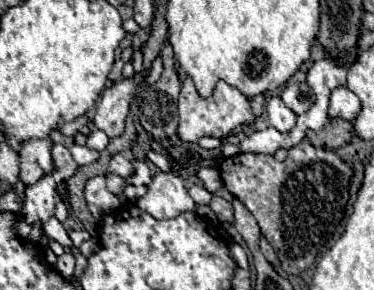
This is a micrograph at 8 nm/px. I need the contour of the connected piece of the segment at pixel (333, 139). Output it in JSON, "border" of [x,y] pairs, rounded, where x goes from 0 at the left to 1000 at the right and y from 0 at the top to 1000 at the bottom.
{"border":[[[877,414],[877,428],[861,448],[850,448],[850,455],[829,448],[829,455],[818,455],[818,469],[845,510],[898,517],[904,503],[941,483],[941,428],[930,414],[898,414],[898,428]]]}

